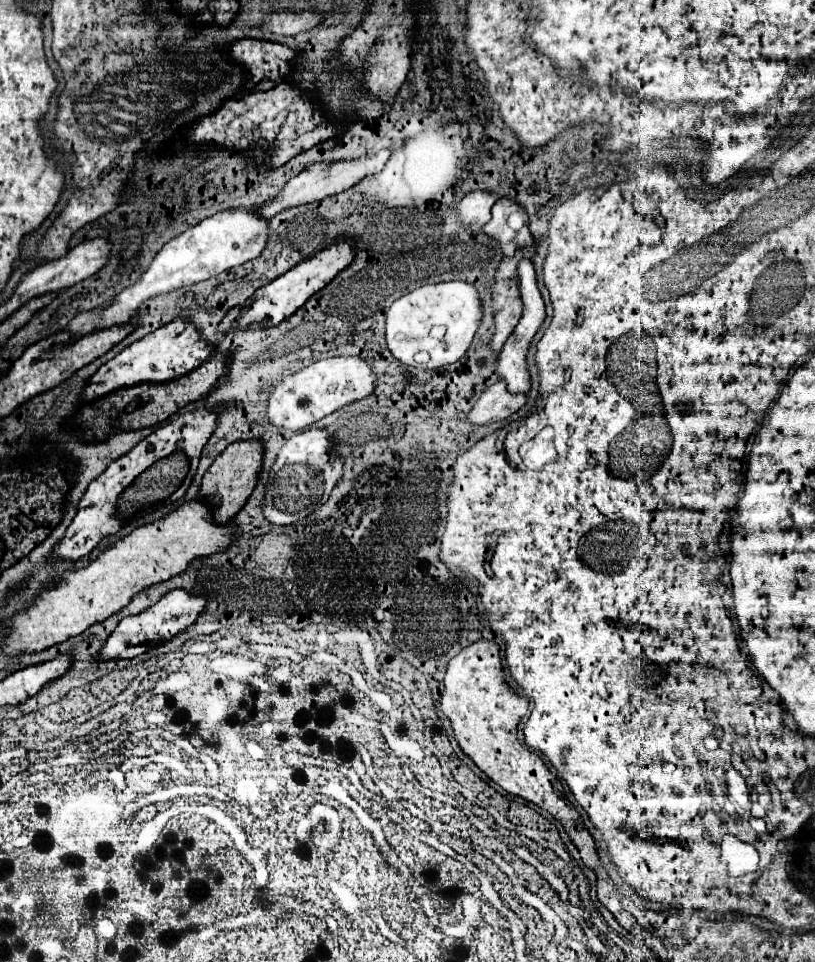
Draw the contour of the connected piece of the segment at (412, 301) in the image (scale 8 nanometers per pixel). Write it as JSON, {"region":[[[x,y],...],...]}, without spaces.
{"region":[[[461,281],[423,285],[393,301],[387,311],[385,339],[397,361],[419,369],[437,369],[463,357],[479,327],[479,321],[481,307],[473,285]]]}

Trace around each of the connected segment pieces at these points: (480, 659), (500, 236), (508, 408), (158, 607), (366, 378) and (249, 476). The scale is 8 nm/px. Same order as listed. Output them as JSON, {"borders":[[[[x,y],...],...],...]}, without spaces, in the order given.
{"borders":[[[[477,641],[471,643],[469,647],[465,647],[459,655],[455,655],[451,659],[451,663],[447,665],[447,673],[445,673],[445,691],[441,697],[441,711],[449,717],[451,725],[453,725],[453,733],[455,739],[459,743],[459,747],[475,761],[475,765],[497,785],[501,785],[507,793],[513,793],[517,797],[523,797],[525,801],[545,809],[547,813],[551,813],[567,831],[569,839],[575,843],[575,847],[579,849],[579,855],[583,859],[583,863],[595,871],[595,875],[607,875],[605,869],[599,863],[597,851],[595,851],[595,843],[593,837],[589,835],[589,831],[585,829],[585,825],[581,823],[579,813],[567,805],[565,795],[563,795],[563,787],[557,781],[557,777],[547,769],[547,765],[541,761],[539,755],[531,753],[529,749],[525,749],[519,741],[517,741],[517,723],[521,719],[521,715],[527,713],[527,699],[517,697],[509,685],[503,679],[503,667],[501,667],[501,655],[499,655],[499,645],[493,641]]],[[[509,199],[493,205],[493,219],[483,227],[483,233],[501,245],[505,257],[513,257],[517,249],[533,245],[527,233],[527,213]]],[[[497,381],[479,395],[477,403],[473,405],[473,409],[467,415],[467,421],[471,425],[495,423],[495,421],[501,421],[501,419],[509,417],[511,413],[515,413],[519,407],[523,407],[523,403],[525,403],[523,393],[511,395],[505,391],[505,383]]],[[[181,589],[169,591],[155,603],[155,607],[149,607],[149,611],[121,619],[119,625],[115,627],[115,631],[109,635],[109,639],[101,647],[97,657],[103,661],[111,661],[111,659],[119,659],[119,657],[129,657],[129,659],[137,657],[137,655],[145,653],[149,647],[153,647],[157,639],[169,639],[175,633],[187,629],[197,619],[197,615],[203,611],[203,607],[205,607],[203,597],[189,595]]],[[[359,357],[321,359],[293,375],[283,377],[281,383],[273,385],[273,391],[269,393],[265,407],[265,419],[275,427],[301,431],[303,427],[311,427],[325,415],[341,409],[343,405],[367,397],[373,391],[373,383],[375,373]]],[[[237,441],[233,445],[229,445],[211,465],[211,469],[203,475],[201,487],[199,487],[199,499],[201,501],[209,501],[209,499],[221,499],[221,505],[211,507],[213,511],[213,521],[217,525],[225,525],[229,523],[239,511],[241,507],[247,503],[255,481],[257,481],[257,473],[261,469],[261,455],[263,455],[263,447],[261,443],[253,443],[253,441]]]]}

